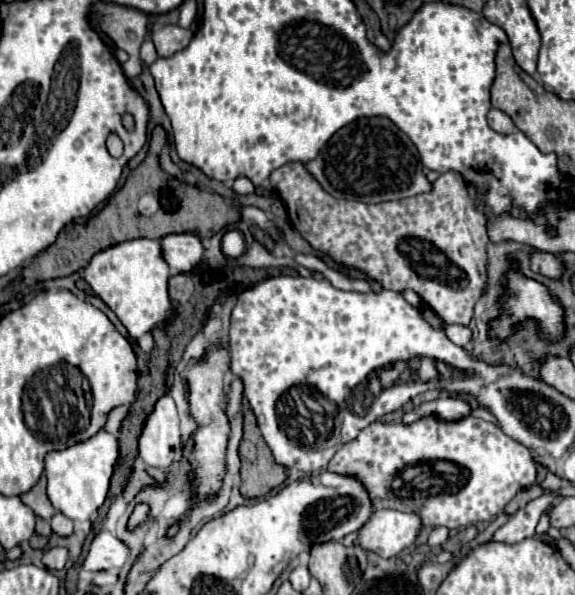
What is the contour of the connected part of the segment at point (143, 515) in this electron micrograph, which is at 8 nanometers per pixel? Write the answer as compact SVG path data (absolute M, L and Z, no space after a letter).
M137 503L135 505L135 509L133 509L133 513L131 513L131 517L129 517L129 523L127 523L127 529L129 531L135 531L141 523L145 523L147 519L149 519L149 505L147 503Z

